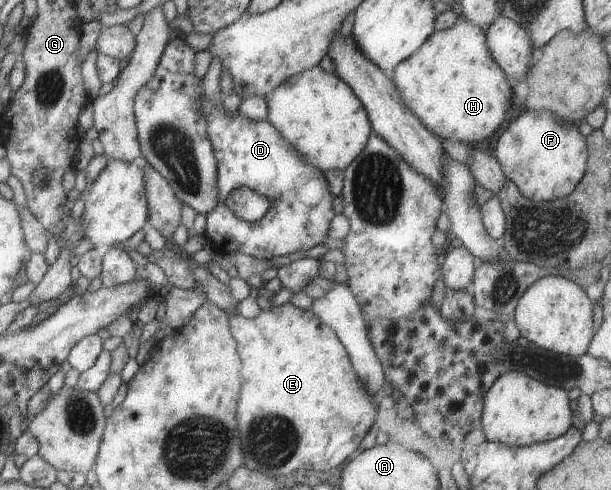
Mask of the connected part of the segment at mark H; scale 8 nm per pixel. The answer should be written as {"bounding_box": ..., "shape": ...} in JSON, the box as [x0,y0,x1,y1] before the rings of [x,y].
{"bounding_box":[391,19,513,146],"shape":[[[459,19],[450,29],[434,30],[434,33],[430,34],[430,37],[420,45],[420,47],[409,55],[404,61],[401,61],[396,65],[391,77],[396,91],[398,91],[398,97],[402,98],[404,107],[422,123],[422,125],[431,131],[437,138],[444,139],[444,141],[450,141],[450,143],[465,143],[477,146],[482,139],[490,137],[502,121],[508,117],[510,112],[510,103],[512,103],[513,90],[511,89],[512,83],[506,77],[506,74],[498,67],[498,64],[492,59],[488,48],[486,47],[485,32],[480,29],[480,26],[470,23],[468,20]]]}

